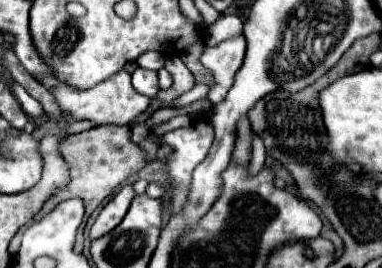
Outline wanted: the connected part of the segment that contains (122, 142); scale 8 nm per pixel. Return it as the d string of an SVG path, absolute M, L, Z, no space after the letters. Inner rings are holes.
M96 126L80 134L66 136L60 144L60 156L68 164L70 170L70 182L56 190L42 206L40 214L46 210L52 210L58 202L68 198L82 198L88 208L94 206L94 210L102 204L104 198L108 198L126 178L140 171L146 164L145 153L130 142L130 128L128 126Z

